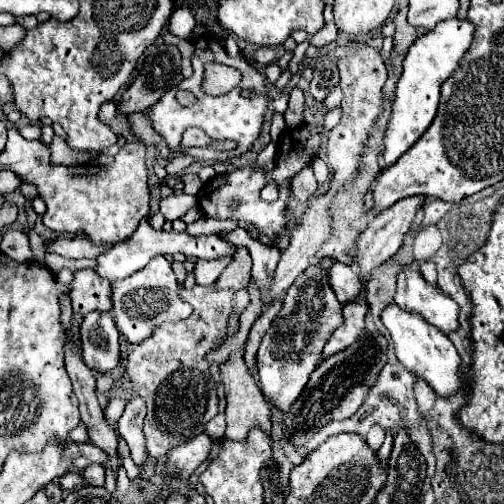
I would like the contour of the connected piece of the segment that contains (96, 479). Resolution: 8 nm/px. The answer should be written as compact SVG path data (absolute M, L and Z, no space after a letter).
M89 464L85 470L81 470L79 472L81 474L81 478L87 482L87 484L91 484L91 486L103 486L103 482L105 482L105 470L103 470L103 466L99 466L99 464Z

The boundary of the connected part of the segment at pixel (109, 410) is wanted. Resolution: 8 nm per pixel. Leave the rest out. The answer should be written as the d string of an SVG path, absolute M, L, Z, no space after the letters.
M113 399L113 401L110 401L107 406L104 414L105 414L105 419L111 423L115 423L119 420L121 417L125 406L127 405L127 400L122 400L122 399Z

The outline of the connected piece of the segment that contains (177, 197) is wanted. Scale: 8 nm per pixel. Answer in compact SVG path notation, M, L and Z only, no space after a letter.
M173 194L169 198L163 198L161 200L161 214L167 218L167 220L177 220L181 218L191 206L195 206L197 200L195 196L189 196L189 194Z

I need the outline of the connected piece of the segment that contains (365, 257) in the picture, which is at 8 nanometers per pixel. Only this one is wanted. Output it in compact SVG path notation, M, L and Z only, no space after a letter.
M411 196L411 198L403 198L399 202L395 202L391 208L383 210L377 218L373 218L369 222L369 226L361 232L359 240L357 240L357 266L359 266L359 278L361 282L365 282L371 276L371 270L379 264L383 264L385 260L389 260L401 246L403 246L403 238L411 228L411 222L417 214L417 210L423 204L423 196Z

